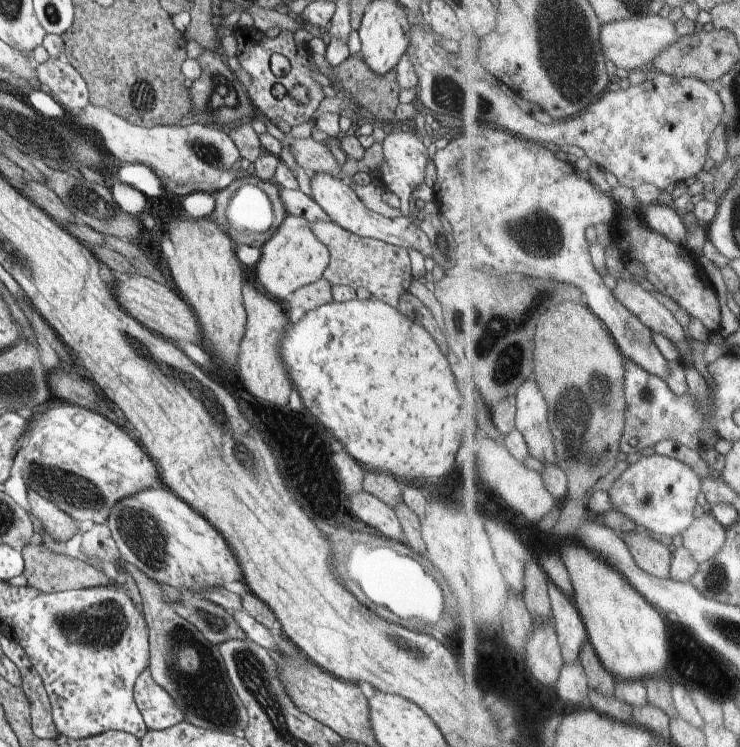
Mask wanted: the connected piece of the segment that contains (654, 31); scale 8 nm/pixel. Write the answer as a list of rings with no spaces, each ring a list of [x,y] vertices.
[[[659,15],[606,23],[605,30],[602,32],[606,55],[618,68],[627,70],[636,70],[636,68],[645,70],[653,66],[653,63],[681,38],[677,24],[670,18]]]

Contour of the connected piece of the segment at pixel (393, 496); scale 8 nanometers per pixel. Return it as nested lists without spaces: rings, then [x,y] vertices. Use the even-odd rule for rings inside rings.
[[[364,469],[363,490],[378,498],[388,507],[395,508],[403,502],[402,484],[390,473]]]

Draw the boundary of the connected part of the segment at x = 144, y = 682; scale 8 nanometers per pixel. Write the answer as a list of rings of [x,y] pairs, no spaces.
[[[149,669],[136,680],[134,701],[148,730],[165,730],[185,720],[181,708],[154,682]]]

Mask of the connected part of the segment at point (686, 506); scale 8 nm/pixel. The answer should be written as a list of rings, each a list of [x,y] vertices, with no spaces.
[[[656,453],[632,464],[608,492],[614,509],[628,514],[641,529],[669,541],[673,536],[683,536],[697,522],[696,508],[704,484],[703,477],[686,462]]]

